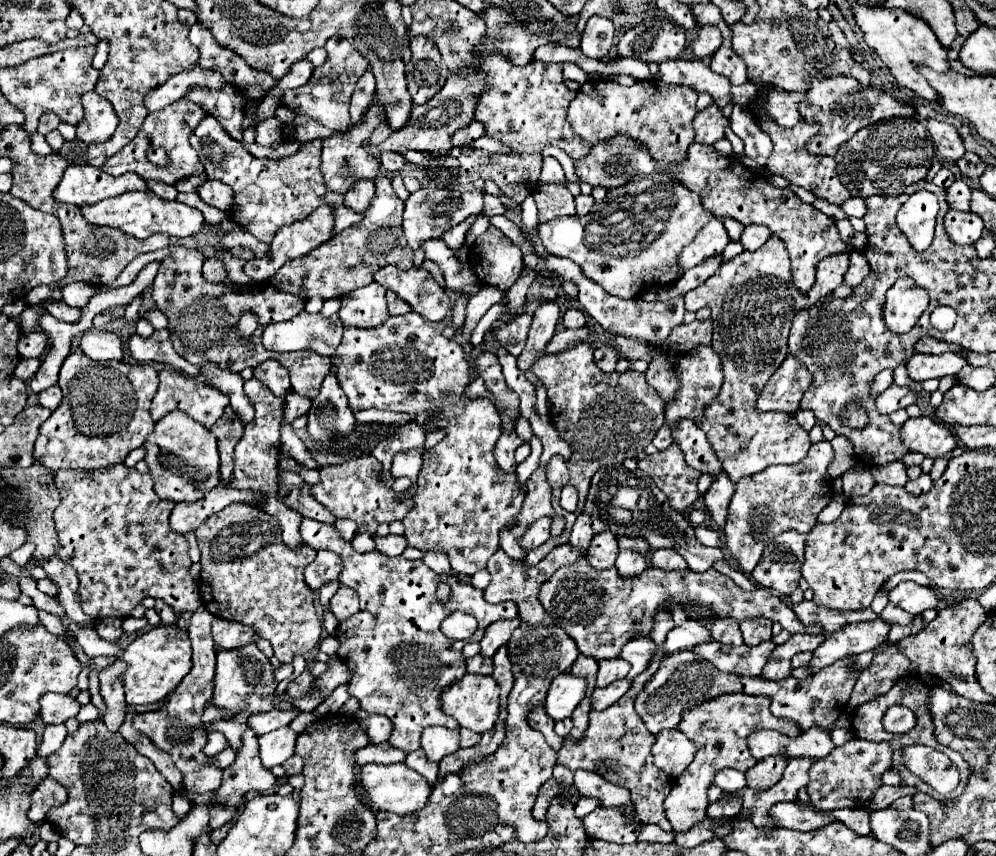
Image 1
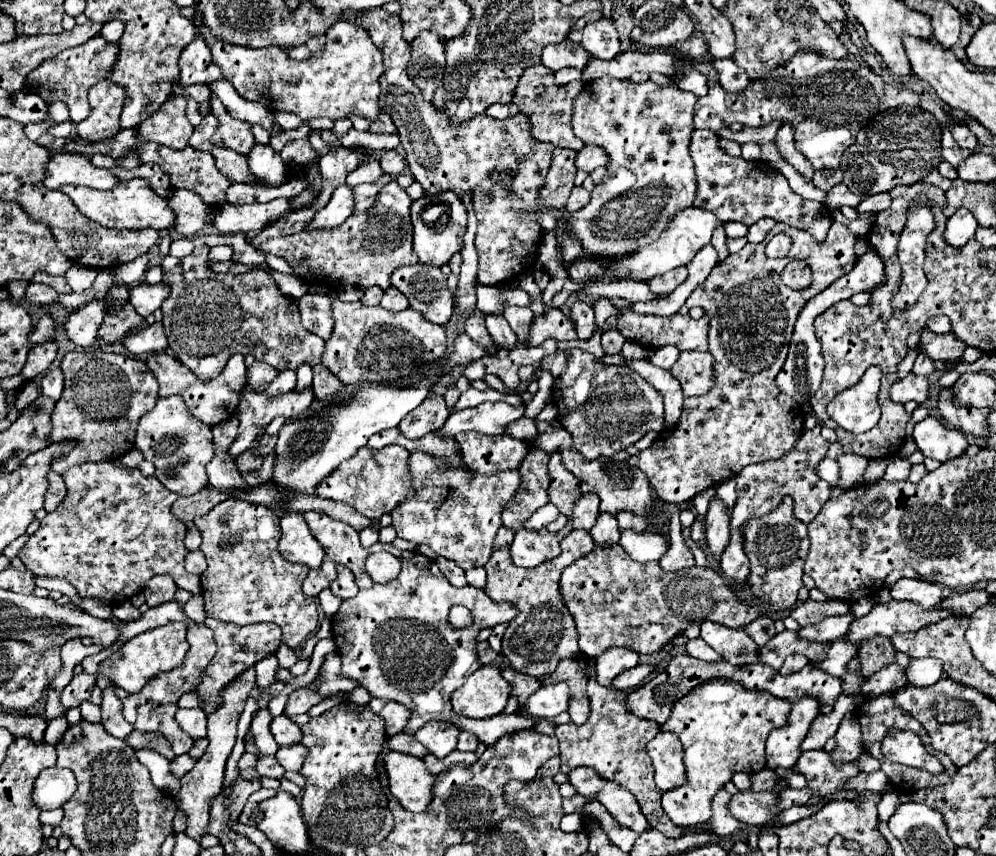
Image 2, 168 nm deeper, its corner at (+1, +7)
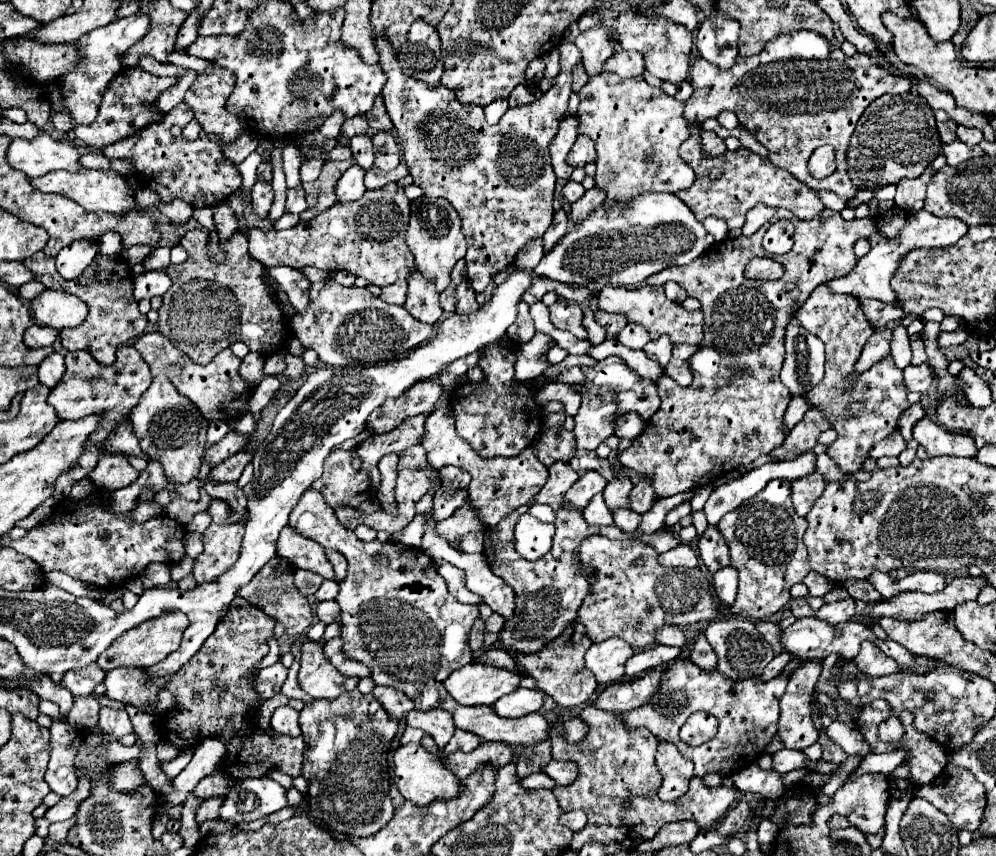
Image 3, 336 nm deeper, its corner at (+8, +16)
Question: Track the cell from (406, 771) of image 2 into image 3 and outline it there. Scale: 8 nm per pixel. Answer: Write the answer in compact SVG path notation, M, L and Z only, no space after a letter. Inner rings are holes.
M408 744L394 750L394 782L400 794L406 800L414 802L416 806L426 806L436 798L448 800L452 796L458 796L458 786L460 786L458 776L448 772L448 768L440 762L440 758L436 754L426 752L420 744Z

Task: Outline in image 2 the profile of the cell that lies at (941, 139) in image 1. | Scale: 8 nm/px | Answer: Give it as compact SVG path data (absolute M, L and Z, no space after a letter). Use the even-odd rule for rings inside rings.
M951 125L949 129L951 129L953 139L957 141L957 145L959 145L961 149L975 151L975 147L977 147L977 137L971 135L971 131L969 131L967 127L963 127L963 125Z

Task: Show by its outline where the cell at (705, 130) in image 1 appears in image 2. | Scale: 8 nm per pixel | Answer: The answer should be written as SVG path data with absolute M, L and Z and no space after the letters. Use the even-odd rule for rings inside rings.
M795 53L789 63L751 81L743 93L725 91L717 79L709 79L707 85L709 93L695 103L695 129L711 129L717 133L733 121L739 121L745 127L763 127L773 121L791 123L795 131L795 147L813 165L813 183L821 191L831 191L843 181L839 169L841 155L855 143L855 135L873 115L899 105L919 105L917 93L887 85L867 65L859 65L853 59L829 59L819 53ZM825 167L833 169L831 179L823 177L821 171Z

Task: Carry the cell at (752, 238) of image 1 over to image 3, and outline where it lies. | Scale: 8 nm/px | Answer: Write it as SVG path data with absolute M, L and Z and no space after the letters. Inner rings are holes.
M758 204L758 206L754 206L748 214L746 214L746 224L744 224L744 228L742 228L742 234L744 236L752 236L754 232L758 232L760 230L760 226L764 226L766 222L770 222L770 218L774 216L774 208L768 208L768 206L764 206L764 204Z

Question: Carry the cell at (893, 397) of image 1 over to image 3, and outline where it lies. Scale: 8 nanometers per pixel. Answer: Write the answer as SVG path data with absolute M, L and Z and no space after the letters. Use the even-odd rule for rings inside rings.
M928 364L904 368L904 386L908 392L926 392L932 380L934 380L934 372Z

